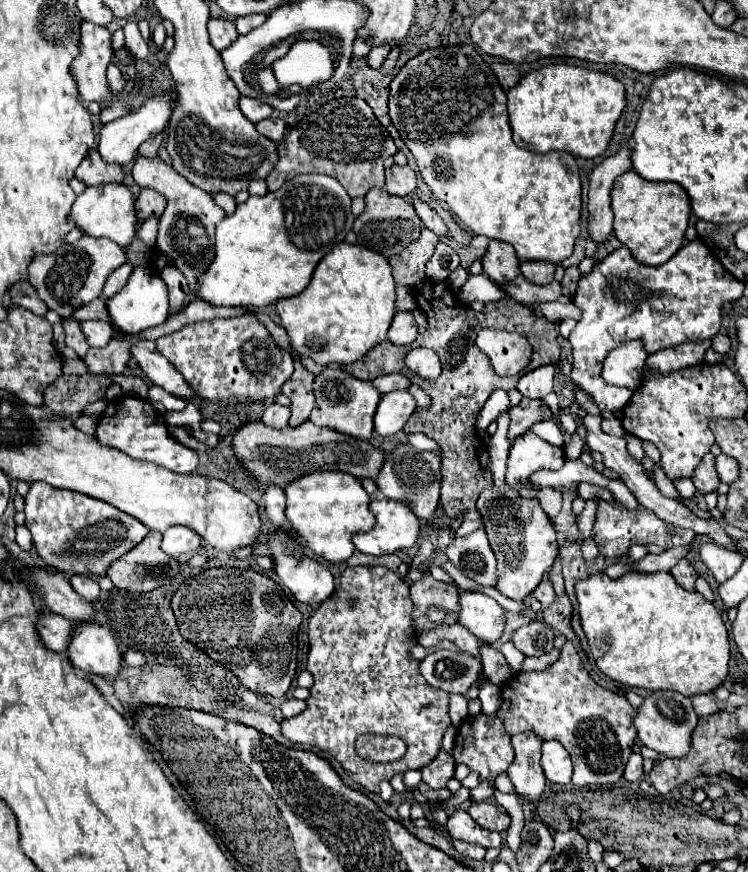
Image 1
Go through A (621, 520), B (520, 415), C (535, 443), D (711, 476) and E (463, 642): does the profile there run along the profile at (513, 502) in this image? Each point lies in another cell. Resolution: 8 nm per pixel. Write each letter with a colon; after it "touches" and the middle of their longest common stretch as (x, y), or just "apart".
A: apart
B: touches (508, 427)
C: touches (507, 483)
D: apart
E: apart

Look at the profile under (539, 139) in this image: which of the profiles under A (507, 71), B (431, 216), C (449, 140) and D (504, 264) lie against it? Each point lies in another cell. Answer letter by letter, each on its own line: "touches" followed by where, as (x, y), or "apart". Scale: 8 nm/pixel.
A: touches (515, 85)
B: apart
C: touches (526, 148)
D: apart

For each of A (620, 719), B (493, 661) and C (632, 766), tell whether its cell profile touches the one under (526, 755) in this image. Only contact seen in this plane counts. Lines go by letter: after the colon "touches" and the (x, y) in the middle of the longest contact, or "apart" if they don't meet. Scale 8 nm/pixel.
A: touches (532, 733)
B: apart
C: apart

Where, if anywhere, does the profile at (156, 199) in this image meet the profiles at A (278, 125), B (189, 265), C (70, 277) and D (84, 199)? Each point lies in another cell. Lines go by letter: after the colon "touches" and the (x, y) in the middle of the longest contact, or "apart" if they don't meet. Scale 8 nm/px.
A: apart
B: touches (161, 194)
C: apart
D: touches (135, 209)

